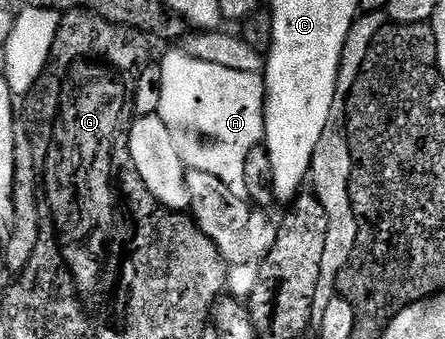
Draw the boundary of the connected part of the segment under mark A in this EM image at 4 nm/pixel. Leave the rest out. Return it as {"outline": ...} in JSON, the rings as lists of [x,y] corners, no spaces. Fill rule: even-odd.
{"outline":[[[176,50],[160,60],[163,92],[160,95],[160,108],[157,117],[170,131],[178,156],[190,170],[208,172],[230,190],[234,197],[244,198],[244,161],[254,146],[265,139],[265,79],[259,73],[233,71],[188,57],[185,51]]]}

